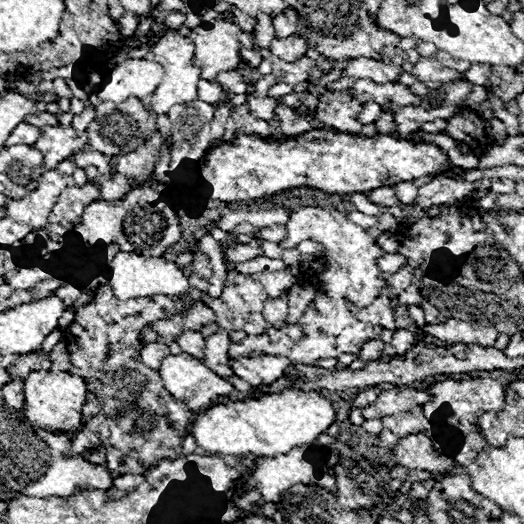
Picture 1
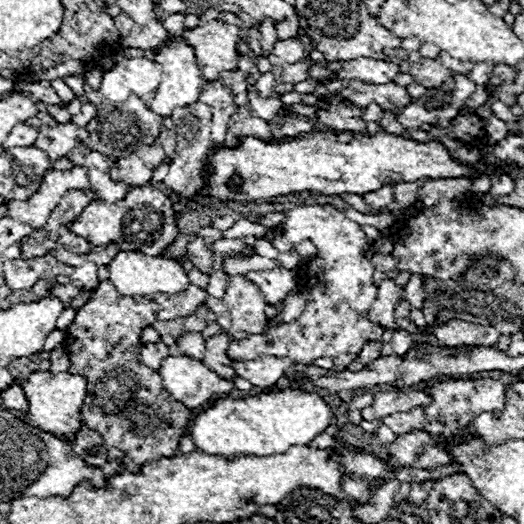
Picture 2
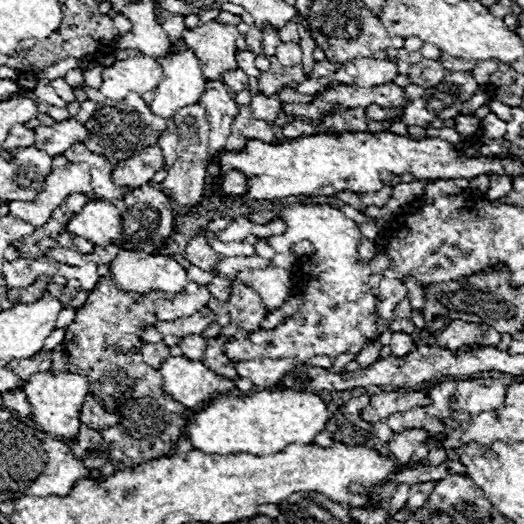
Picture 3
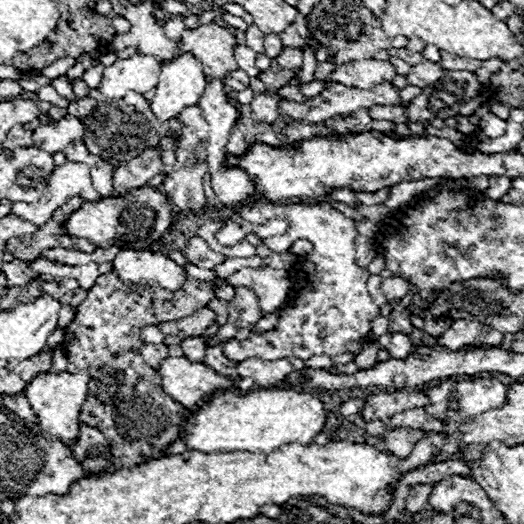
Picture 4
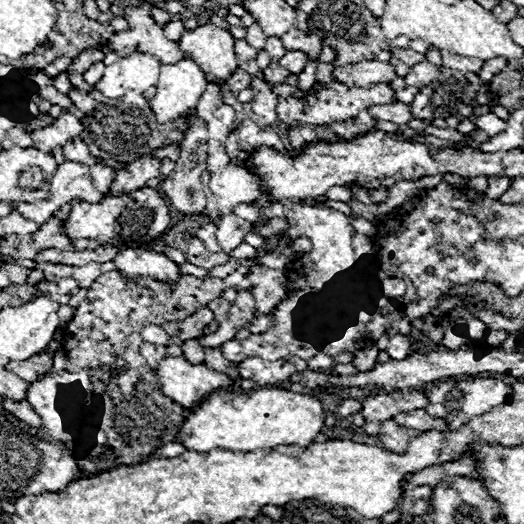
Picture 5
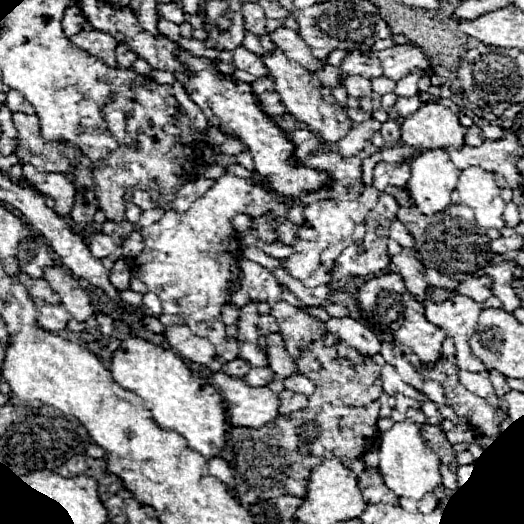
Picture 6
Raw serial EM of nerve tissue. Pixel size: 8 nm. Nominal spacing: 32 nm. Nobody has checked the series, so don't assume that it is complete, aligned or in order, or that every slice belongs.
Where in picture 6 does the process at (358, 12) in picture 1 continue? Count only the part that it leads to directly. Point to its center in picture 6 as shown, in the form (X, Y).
(350, 24)

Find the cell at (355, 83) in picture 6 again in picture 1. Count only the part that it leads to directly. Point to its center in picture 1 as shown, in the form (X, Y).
(291, 49)

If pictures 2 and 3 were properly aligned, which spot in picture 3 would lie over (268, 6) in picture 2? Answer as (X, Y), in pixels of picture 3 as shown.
(268, 6)

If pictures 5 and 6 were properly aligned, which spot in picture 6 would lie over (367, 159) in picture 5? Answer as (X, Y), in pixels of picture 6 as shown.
(242, 116)

